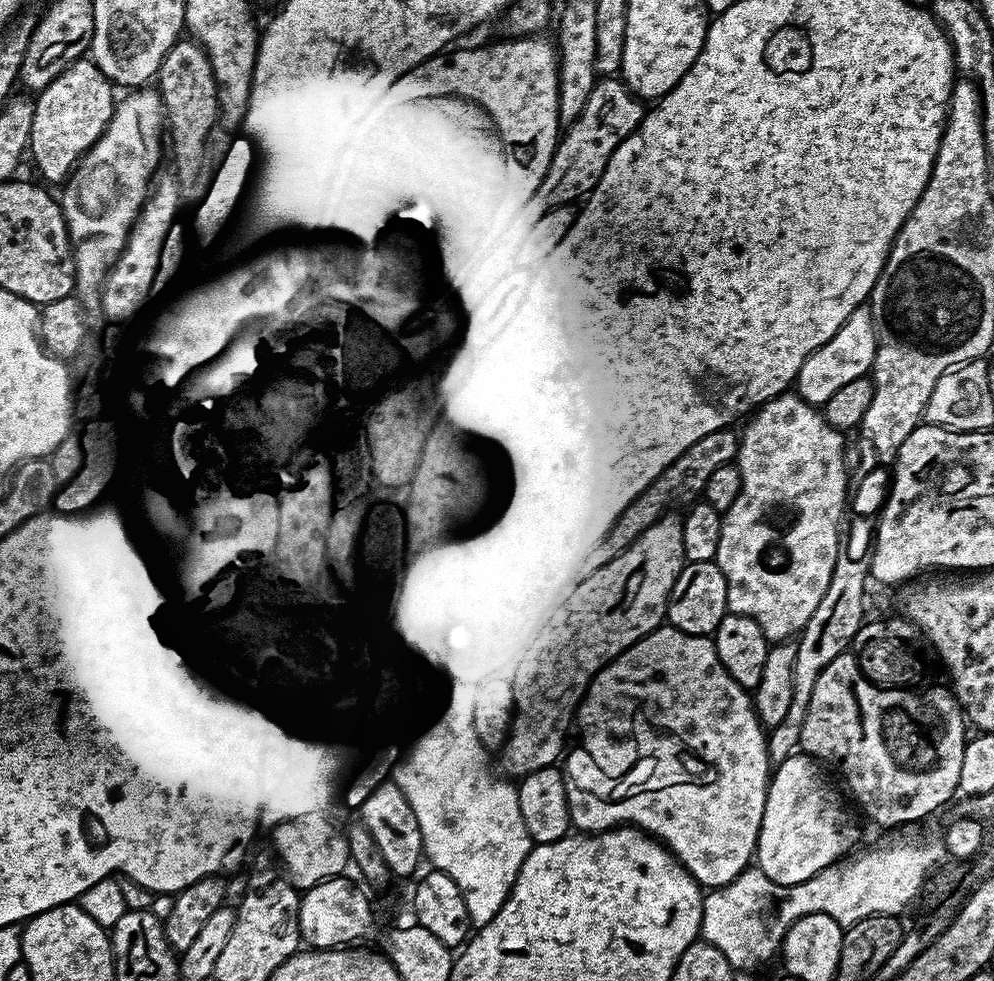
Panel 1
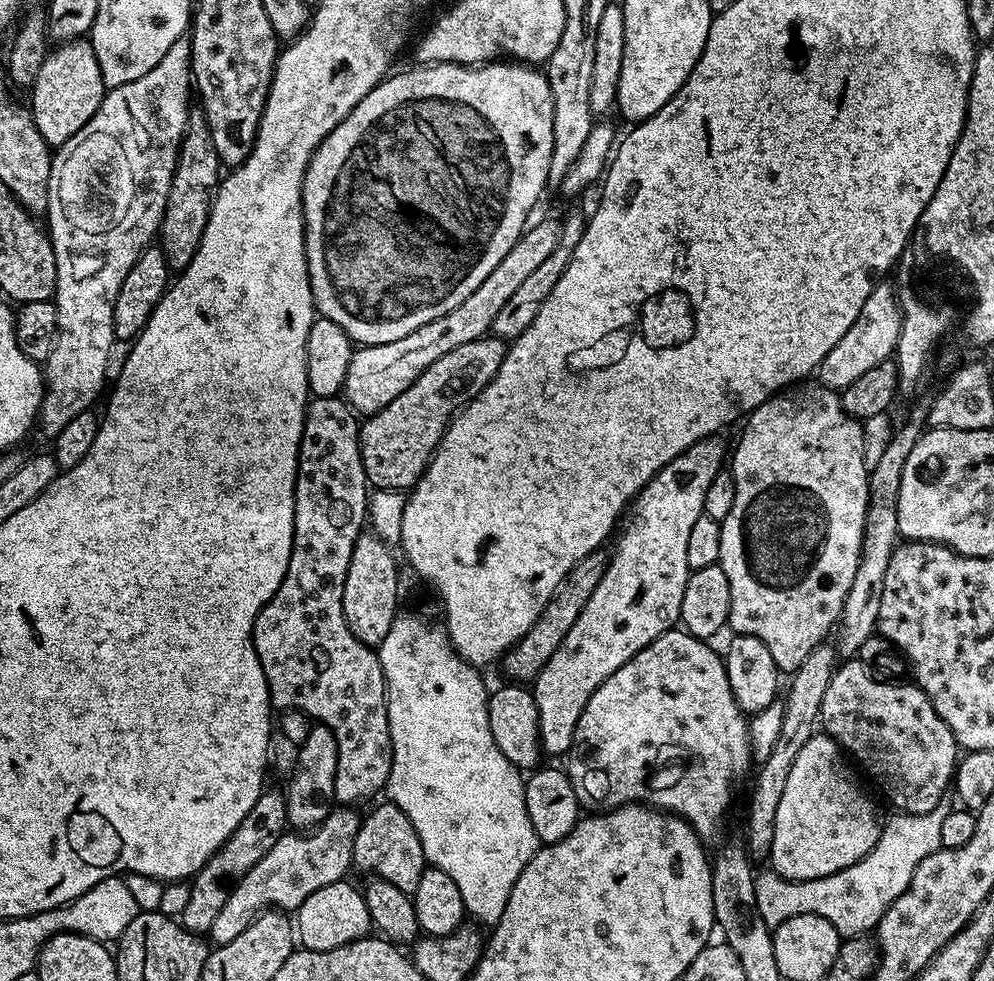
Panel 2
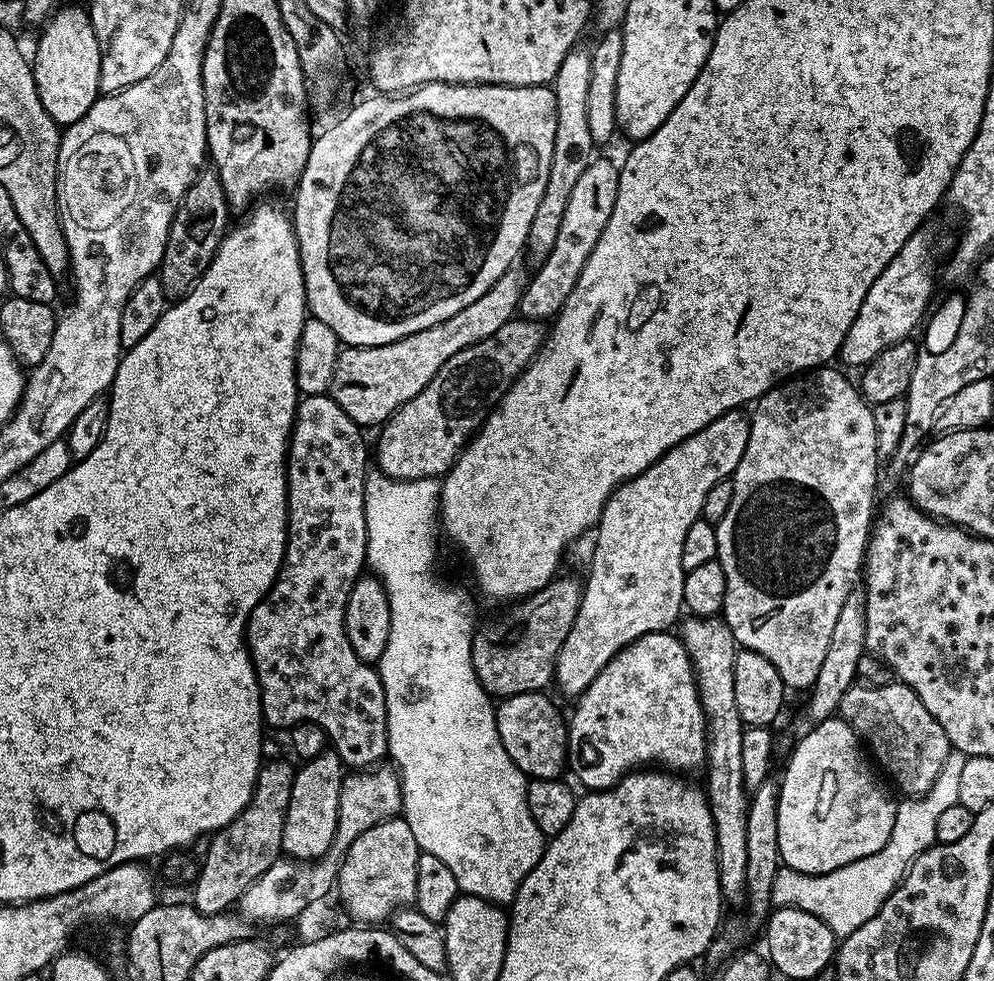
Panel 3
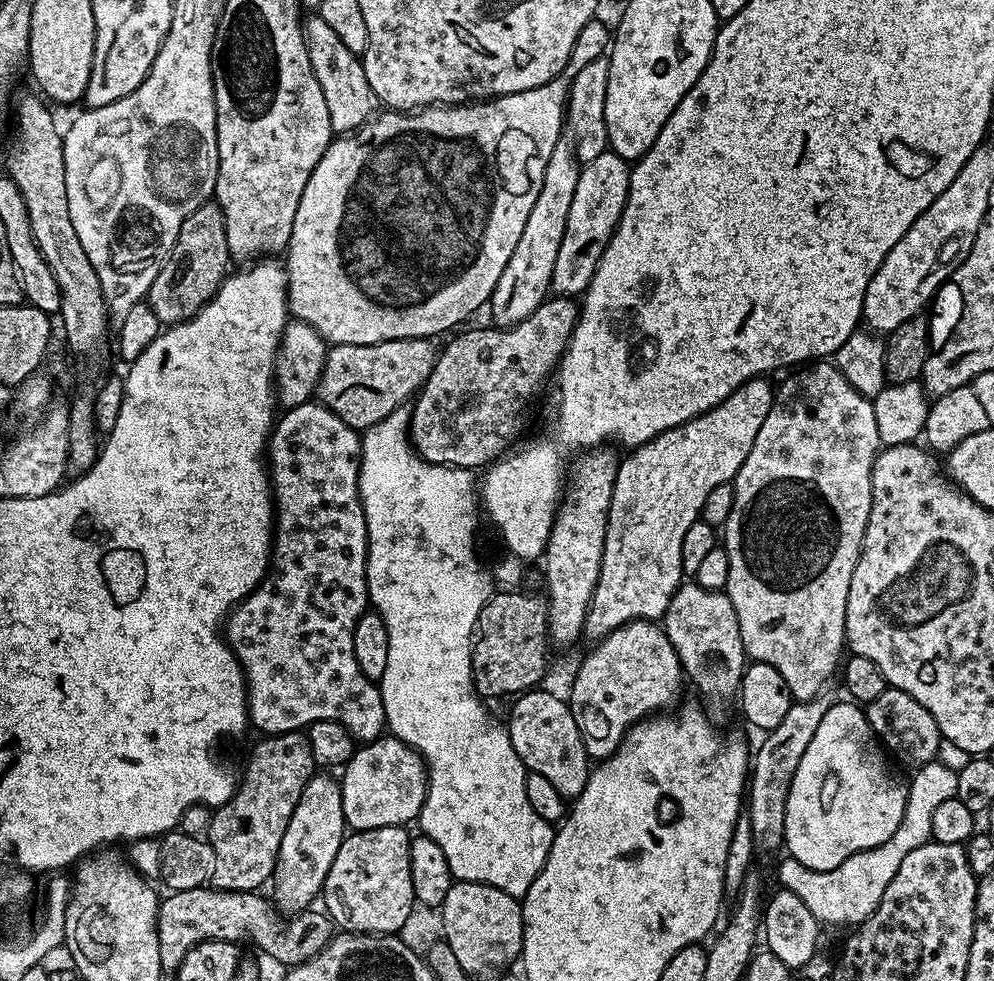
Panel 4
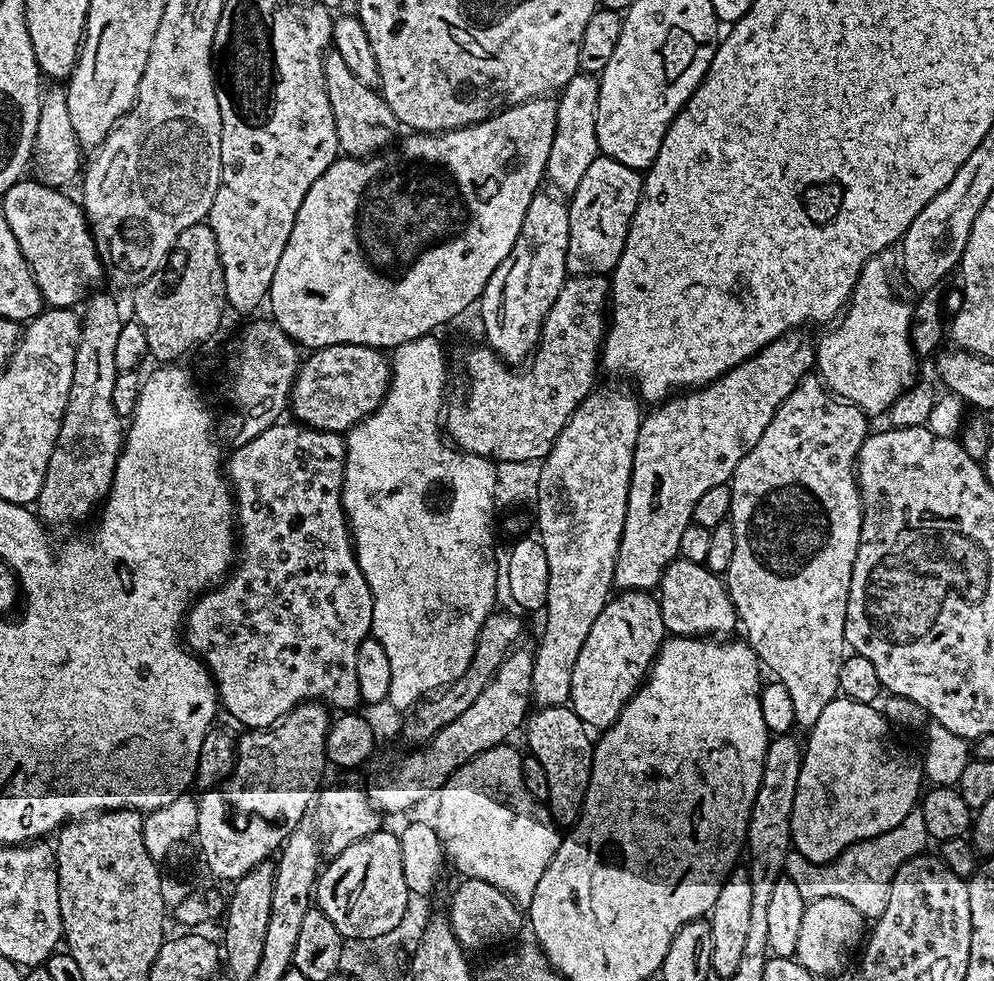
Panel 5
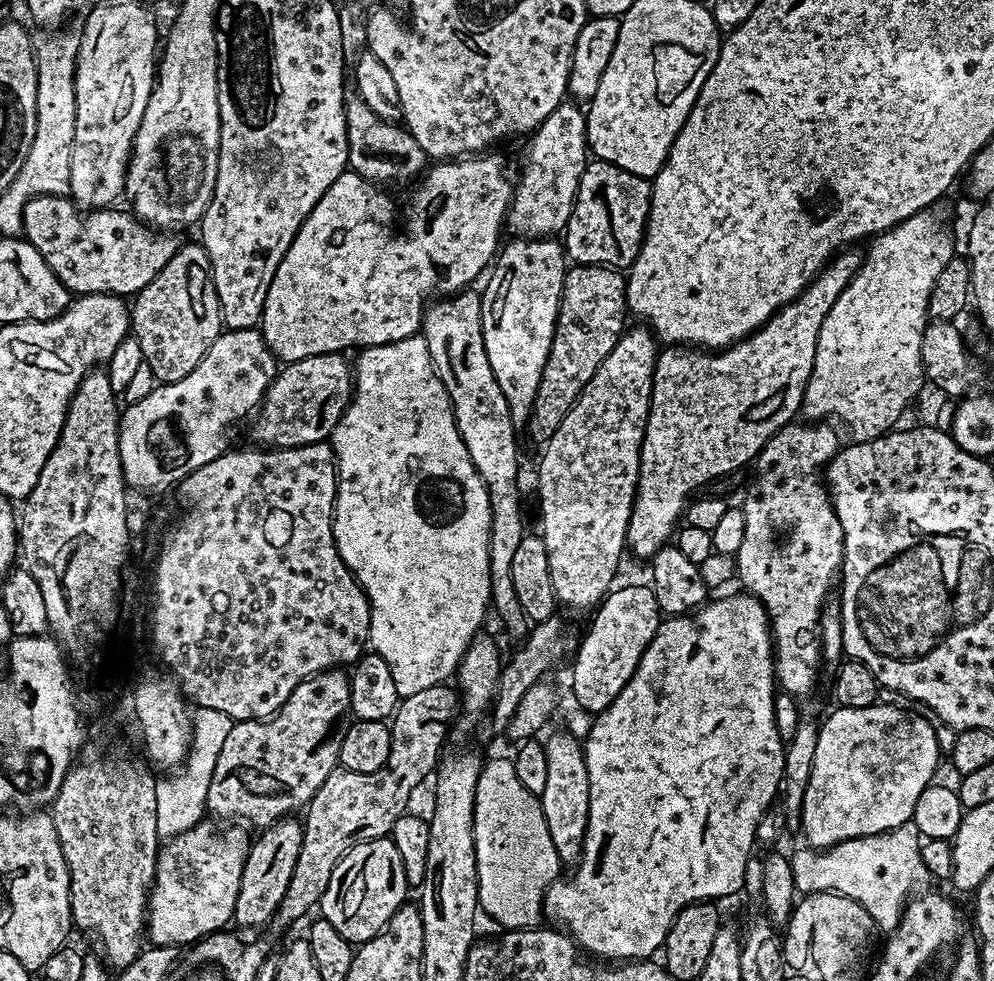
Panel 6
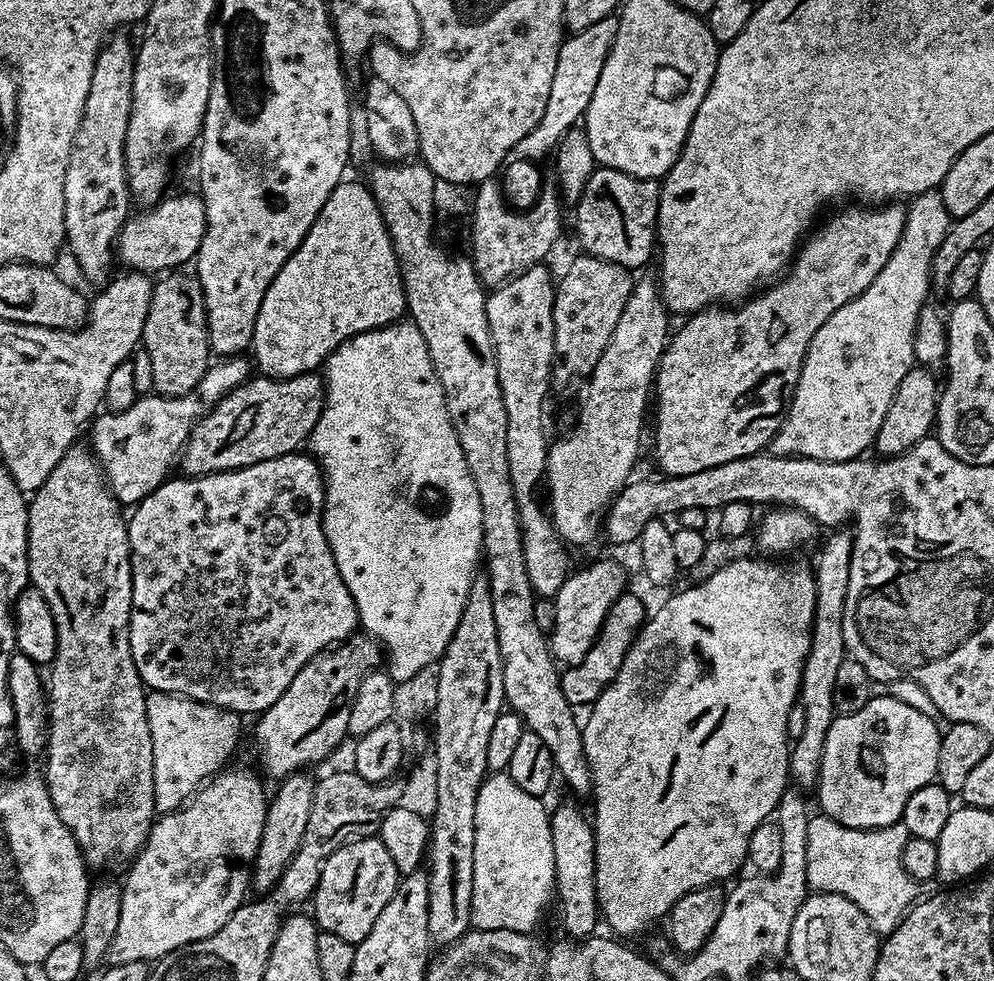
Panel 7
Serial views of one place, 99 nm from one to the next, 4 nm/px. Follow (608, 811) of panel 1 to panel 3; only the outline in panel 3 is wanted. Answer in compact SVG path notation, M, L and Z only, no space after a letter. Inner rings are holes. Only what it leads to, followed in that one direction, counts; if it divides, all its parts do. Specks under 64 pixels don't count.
M671 631L651 632L634 642L630 642L630 646L623 648L618 655L610 658L610 662L606 662L606 666L600 671L598 678L594 678L594 682L590 682L590 686L586 686L586 690L578 697L575 704L576 709L572 712L572 720L570 716L566 724L568 729L566 764L570 772L572 768L573 774L580 779L581 789L607 790L612 788L617 780L641 766L663 766L668 770L684 770L680 768L696 768L699 764L701 767L705 763L708 732L704 728L704 711L700 705L700 693L696 690L696 671L692 668L683 640Z

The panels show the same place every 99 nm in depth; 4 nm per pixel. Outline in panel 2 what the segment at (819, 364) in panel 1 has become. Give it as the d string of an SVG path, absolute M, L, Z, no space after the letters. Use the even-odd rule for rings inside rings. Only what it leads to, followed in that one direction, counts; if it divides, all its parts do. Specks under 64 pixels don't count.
M888 282L877 283L870 298L866 298L866 306L862 306L862 314L858 314L854 326L850 326L850 330L842 334L842 342L838 342L838 346L822 358L818 369L819 383L837 390L849 388L858 382L858 378L862 378L862 374L866 374L866 370L878 366L895 353L902 323L900 301L893 285L884 283Z

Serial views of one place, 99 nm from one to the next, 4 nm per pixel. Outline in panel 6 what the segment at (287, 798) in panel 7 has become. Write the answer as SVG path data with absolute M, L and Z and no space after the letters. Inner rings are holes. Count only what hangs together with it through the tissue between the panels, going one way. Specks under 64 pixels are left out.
M299 819L276 820L260 836L251 841L248 856L242 866L242 882L238 882L238 900L234 902L234 924L240 928L260 928L275 917L282 898L286 898L286 886L298 866L298 854L302 850L304 826Z

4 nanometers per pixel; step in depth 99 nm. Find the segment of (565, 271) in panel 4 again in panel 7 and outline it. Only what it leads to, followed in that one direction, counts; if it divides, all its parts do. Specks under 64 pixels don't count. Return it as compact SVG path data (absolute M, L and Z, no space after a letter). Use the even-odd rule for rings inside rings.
M597 167L592 177L586 182L582 190L580 200L574 205L576 212L576 236L585 253L589 256L601 256L603 260L609 260L620 264L629 270L637 270L648 259L653 259L654 249L658 244L656 234L656 219L658 218L658 206L660 205L660 184L655 180L643 180L634 178L625 172L619 172L613 168Z

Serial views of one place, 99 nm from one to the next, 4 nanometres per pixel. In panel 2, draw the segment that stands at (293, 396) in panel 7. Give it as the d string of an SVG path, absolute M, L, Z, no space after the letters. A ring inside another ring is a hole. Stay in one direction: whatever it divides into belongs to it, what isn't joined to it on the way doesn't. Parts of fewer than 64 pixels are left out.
M559 219L540 220L534 224L518 238L518 242L514 242L510 254L506 254L506 258L502 258L502 262L490 270L486 282L482 282L482 286L478 286L478 290L474 290L466 302L442 314L442 318L434 318L434 322L418 326L418 330L406 334L406 338L398 338L398 342L360 346L349 355L342 396L353 412L365 417L373 416L378 410L390 406L390 402L394 402L394 398L398 398L406 386L413 384L424 373L426 366L438 362L442 354L450 354L450 350L457 346L466 346L466 342L481 340L492 332L492 323L501 313L502 306L506 306L518 286L522 286L522 282L526 282L526 278L530 278L530 274L534 274L534 270L538 270L538 266L542 266L550 254L554 254L560 241L562 224Z

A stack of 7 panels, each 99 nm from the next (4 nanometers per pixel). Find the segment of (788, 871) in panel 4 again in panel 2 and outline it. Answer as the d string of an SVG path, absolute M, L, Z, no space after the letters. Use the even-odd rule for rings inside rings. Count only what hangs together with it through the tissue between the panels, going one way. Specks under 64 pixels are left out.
M942 802L926 814L896 814L889 824L887 821L881 827L878 842L862 860L829 876L813 880L787 880L785 876L780 876L774 871L761 871L756 878L756 908L760 911L760 917L768 923L769 929L774 930L782 922L786 922L786 918L794 918L798 914L818 914L826 918L834 926L834 930L838 930L841 938L871 933L879 924L882 914L886 914L886 910L894 902L894 898L901 896L910 886L910 878L914 878L918 862L922 862L922 858L934 854L941 847L942 821L949 810L949 805Z

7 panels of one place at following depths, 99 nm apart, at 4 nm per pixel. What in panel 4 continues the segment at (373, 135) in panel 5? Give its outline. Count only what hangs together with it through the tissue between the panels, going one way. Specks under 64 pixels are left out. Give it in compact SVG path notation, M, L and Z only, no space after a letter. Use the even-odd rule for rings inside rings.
M319 14L303 21L304 41L310 54L310 66L314 66L314 78L318 78L318 86L322 86L322 94L326 94L326 110L330 110L330 122L333 133L347 134L367 124L378 112L378 101L374 90L370 90L370 82L366 82L366 70L363 59L357 53L346 50L342 38L334 34L331 26L322 22Z

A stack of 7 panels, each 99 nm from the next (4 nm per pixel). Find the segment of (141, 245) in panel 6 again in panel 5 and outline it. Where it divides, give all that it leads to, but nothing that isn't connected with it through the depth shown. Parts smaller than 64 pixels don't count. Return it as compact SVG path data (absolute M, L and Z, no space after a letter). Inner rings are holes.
M21 178L17 184L10 186L10 190L6 190L2 198L2 214L10 226L10 234L14 234L14 242L18 242L18 250L22 250L22 258L26 258L34 274L34 282L38 282L45 305L49 308L75 309L99 285L96 283L106 276L105 265L96 253L96 239L92 237L88 217L77 201L75 204L70 197L63 196L65 193L61 189L50 188L39 179L28 179Z

